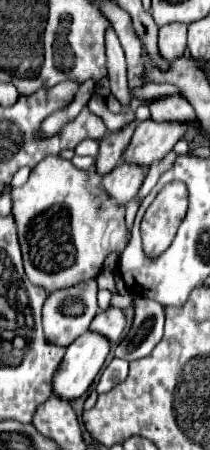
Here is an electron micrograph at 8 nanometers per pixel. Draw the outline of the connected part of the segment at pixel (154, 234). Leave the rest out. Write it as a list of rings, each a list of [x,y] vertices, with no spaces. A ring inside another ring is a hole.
[[[180,181],[168,183],[158,193],[158,197],[146,209],[142,219],[142,243],[146,257],[154,259],[170,247],[186,209],[188,191],[184,183]]]

